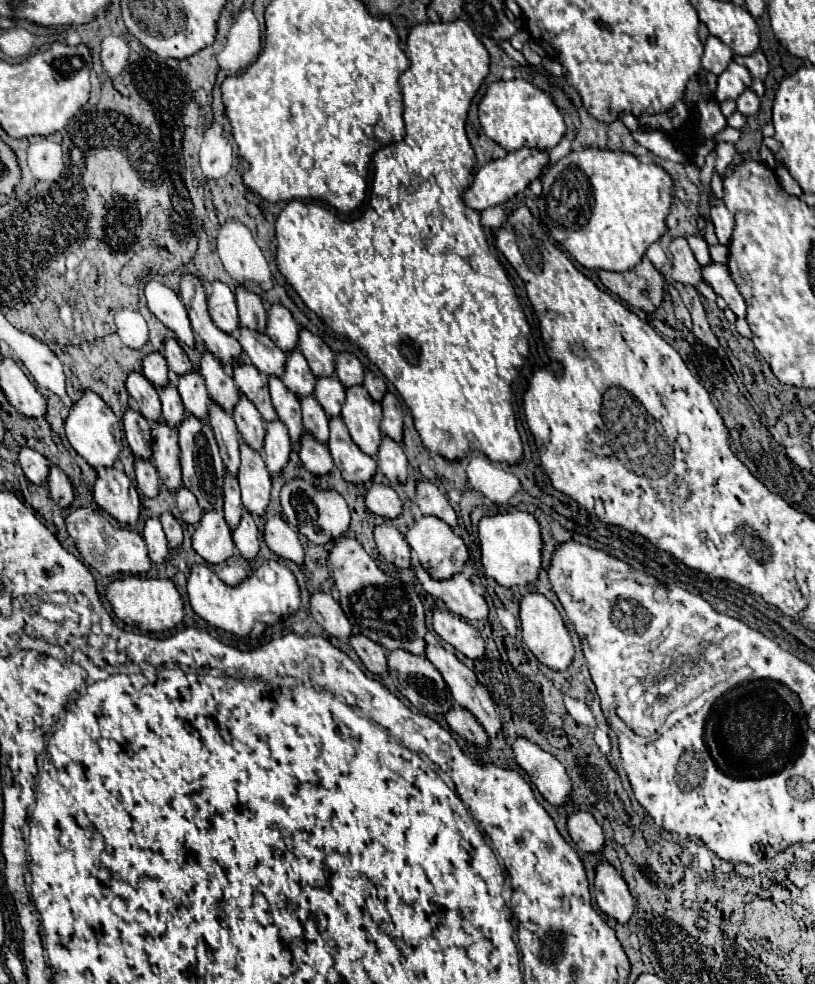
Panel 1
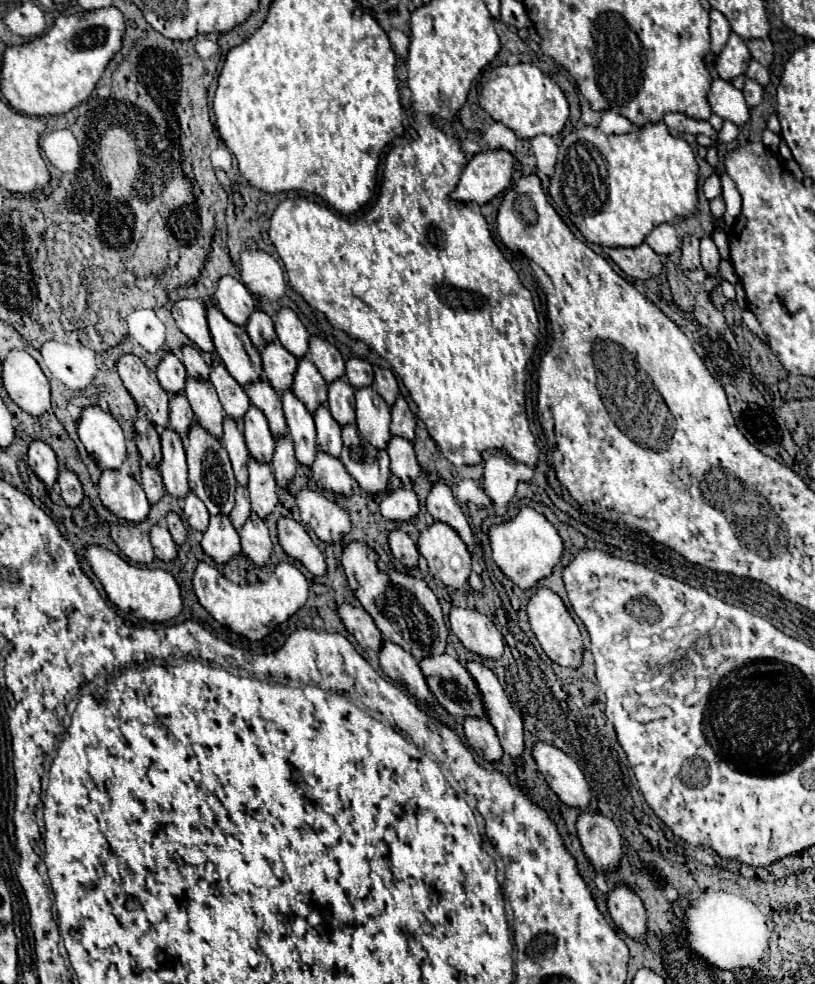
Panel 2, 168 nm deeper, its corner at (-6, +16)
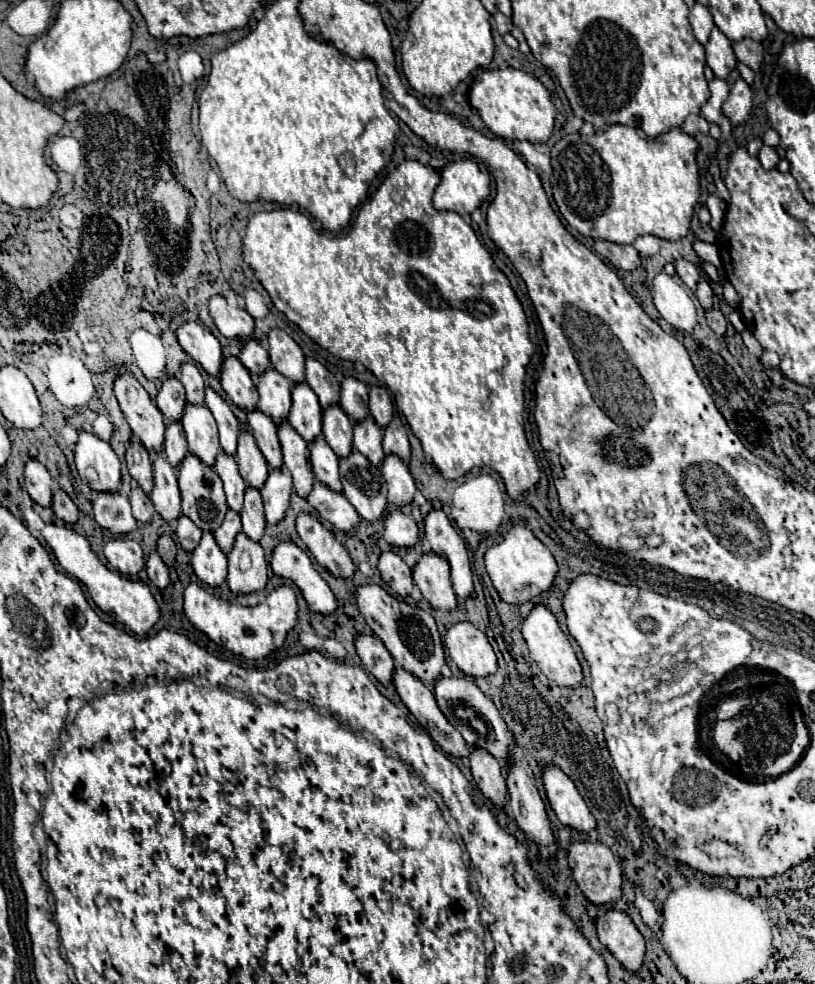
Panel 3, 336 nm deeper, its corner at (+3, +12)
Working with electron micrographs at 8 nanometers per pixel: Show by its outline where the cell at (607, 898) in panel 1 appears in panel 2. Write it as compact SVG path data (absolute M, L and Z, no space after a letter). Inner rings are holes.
M617 884L607 898L607 908L613 918L613 922L627 932L627 936L635 940L643 940L643 934L647 932L645 926L645 906L641 898L625 884Z

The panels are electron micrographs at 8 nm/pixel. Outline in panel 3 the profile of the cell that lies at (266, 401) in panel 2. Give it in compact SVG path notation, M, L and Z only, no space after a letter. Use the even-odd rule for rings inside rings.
M254 410L248 414L248 424L250 430L256 438L256 444L262 452L262 456L268 462L268 468L282 468L282 448L280 448L280 440L278 440L278 428L276 424L260 410Z

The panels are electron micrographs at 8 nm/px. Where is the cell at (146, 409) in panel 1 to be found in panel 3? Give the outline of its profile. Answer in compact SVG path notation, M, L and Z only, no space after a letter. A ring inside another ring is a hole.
M124 372L114 382L114 394L134 436L150 454L162 452L166 422L158 406L150 400L148 392L140 386L140 382L130 372Z

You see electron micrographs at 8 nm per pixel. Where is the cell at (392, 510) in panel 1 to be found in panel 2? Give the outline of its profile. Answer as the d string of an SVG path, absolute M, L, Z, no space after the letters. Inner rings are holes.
M397 488L381 498L381 514L387 520L409 522L419 514L419 500L411 488Z

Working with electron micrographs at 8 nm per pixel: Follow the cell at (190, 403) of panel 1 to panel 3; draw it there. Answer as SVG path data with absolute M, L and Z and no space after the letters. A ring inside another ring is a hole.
M186 404L182 416L182 428L188 440L190 454L198 456L206 466L214 466L220 444L218 444L218 428L212 412L206 406Z

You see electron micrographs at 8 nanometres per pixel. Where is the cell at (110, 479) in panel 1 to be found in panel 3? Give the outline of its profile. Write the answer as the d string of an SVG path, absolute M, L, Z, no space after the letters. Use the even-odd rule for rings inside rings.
M110 492L110 494L96 494L94 502L94 518L96 522L110 530L112 534L128 534L134 532L138 528L138 522L132 516L132 508L128 498L124 498L118 492Z

